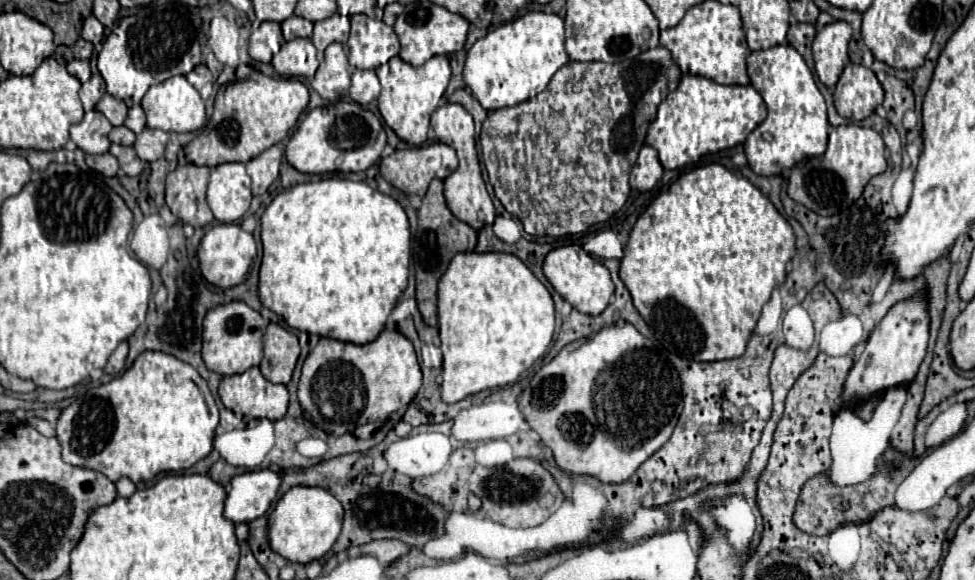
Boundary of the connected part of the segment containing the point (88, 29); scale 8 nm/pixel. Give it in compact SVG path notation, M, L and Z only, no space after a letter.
M89 16L85 22L83 22L83 30L81 30L81 38L99 46L101 40L103 40L103 24L95 18L95 16Z

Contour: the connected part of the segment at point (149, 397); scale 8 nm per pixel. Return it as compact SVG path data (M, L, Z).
M143 352L133 366L119 378L97 388L89 388L57 420L57 440L63 448L63 460L71 466L89 468L105 474L111 482L121 476L137 482L153 480L161 472L177 472L191 468L205 458L213 448L213 438L219 423L219 409L205 380L181 360L163 352Z

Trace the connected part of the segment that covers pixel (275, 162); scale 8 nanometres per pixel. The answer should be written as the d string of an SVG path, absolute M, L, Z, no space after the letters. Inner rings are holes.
M273 146L273 148L261 152L257 158L247 162L247 172L249 172L251 180L253 180L253 186L251 186L253 196L265 194L267 188L275 182L275 178L279 176L281 158L283 158L281 148Z

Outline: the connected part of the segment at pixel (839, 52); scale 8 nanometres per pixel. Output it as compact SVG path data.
M831 22L823 26L813 42L815 72L825 86L835 86L847 60L847 44L851 40L851 26L847 22Z

